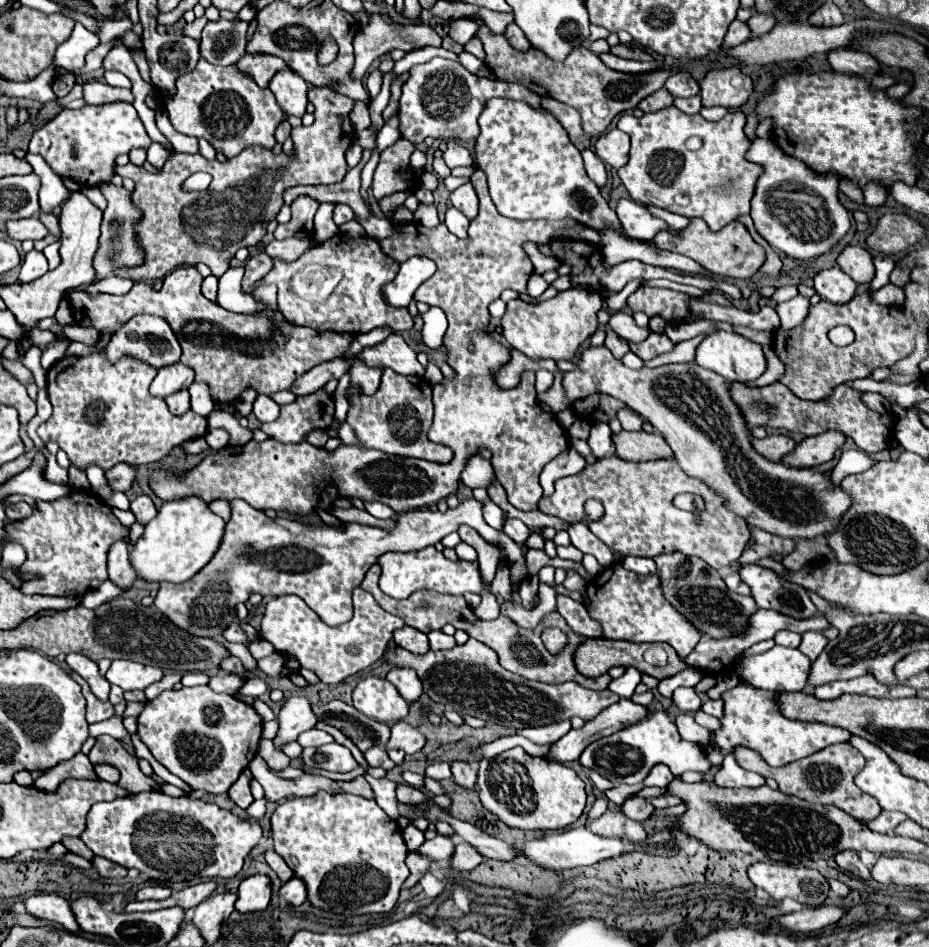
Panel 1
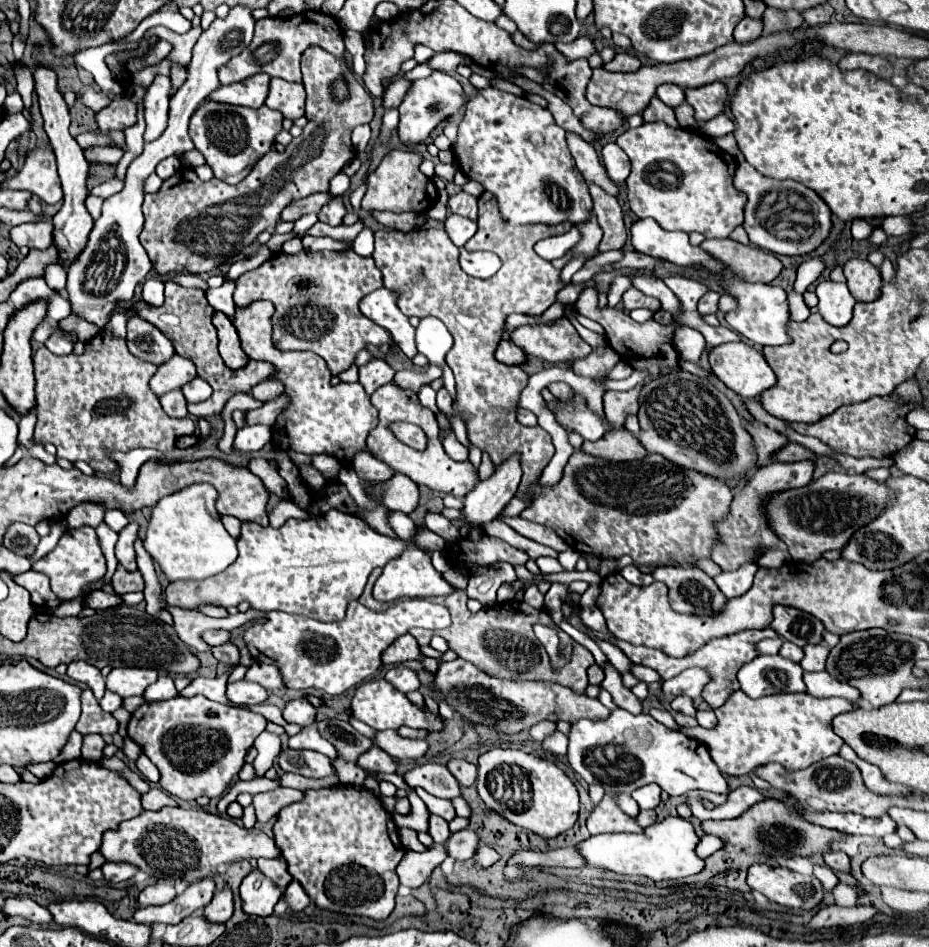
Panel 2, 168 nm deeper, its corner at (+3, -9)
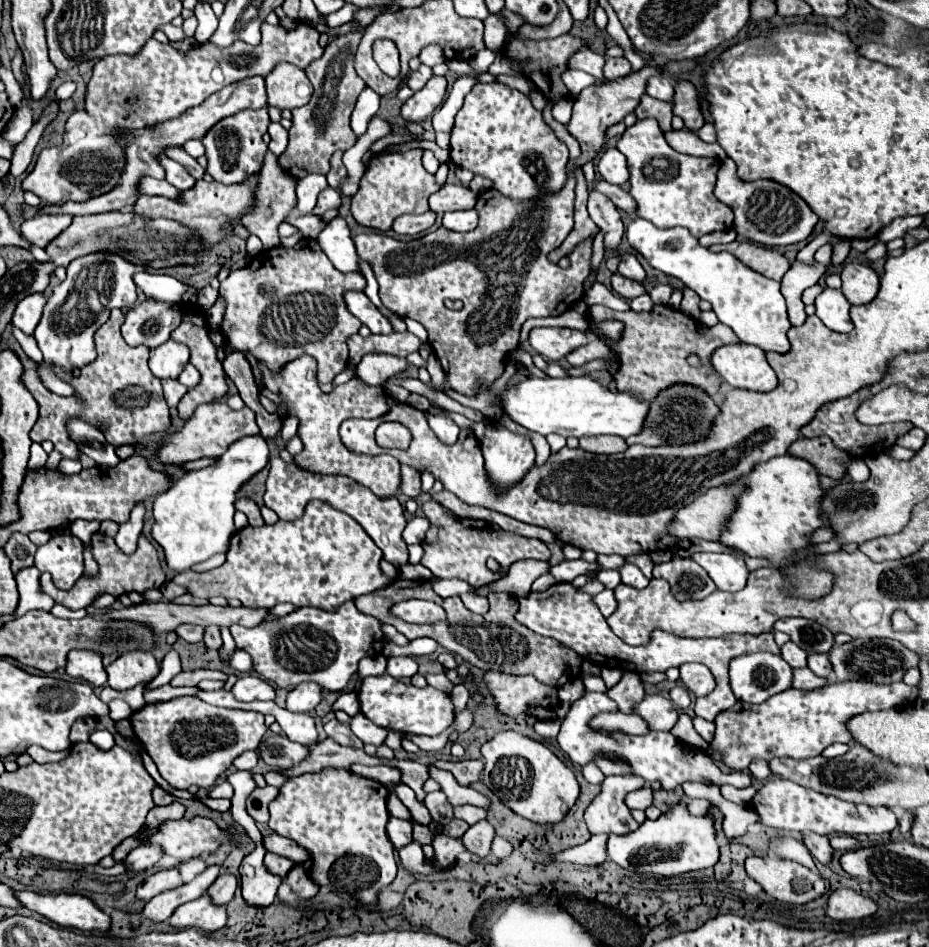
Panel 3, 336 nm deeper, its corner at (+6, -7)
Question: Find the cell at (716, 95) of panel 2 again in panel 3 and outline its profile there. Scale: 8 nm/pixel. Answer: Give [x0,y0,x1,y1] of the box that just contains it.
[672,82,704,132]

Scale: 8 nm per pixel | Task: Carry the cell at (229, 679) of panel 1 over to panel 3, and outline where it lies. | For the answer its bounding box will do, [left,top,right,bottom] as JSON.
[232,676,274,702]

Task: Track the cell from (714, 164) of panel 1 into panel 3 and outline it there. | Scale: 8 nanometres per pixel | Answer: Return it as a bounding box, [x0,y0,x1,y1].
[616,120,732,238]

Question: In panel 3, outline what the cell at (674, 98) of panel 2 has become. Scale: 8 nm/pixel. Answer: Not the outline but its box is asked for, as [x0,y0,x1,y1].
[646,74,674,102]

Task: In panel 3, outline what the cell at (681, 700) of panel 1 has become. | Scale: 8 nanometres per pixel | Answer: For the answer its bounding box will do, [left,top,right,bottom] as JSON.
[670,686,690,708]

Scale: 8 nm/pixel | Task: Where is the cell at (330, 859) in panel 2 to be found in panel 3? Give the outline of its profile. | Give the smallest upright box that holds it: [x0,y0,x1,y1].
[268,768,396,904]

